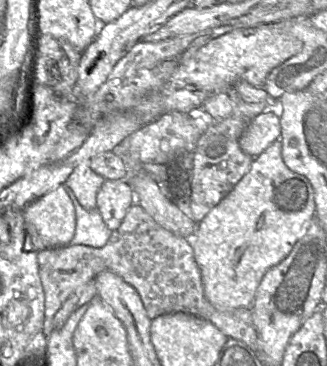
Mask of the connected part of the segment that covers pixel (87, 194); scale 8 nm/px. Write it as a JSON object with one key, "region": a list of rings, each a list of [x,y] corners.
{"region":[[[90,160],[78,164],[65,181],[80,205],[86,210],[96,208],[96,198],[105,179],[95,173],[89,166]]]}

